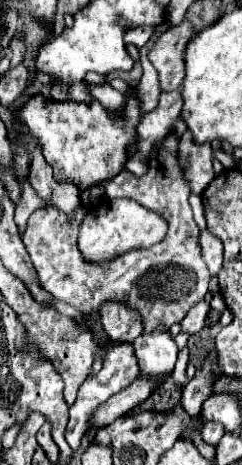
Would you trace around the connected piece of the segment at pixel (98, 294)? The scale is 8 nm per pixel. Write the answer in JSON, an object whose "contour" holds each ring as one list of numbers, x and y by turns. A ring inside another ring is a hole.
{"contour":[[162,140,156,146,154,156,150,158,150,168,142,178,124,170,113,180,104,183,104,185,108,185,105,186,105,191,110,199,130,198,130,200,142,204,144,208,156,212,158,216,162,216,168,222,166,238,152,248,132,250,132,252,122,254,122,256,118,256,110,262,92,264,92,262,86,262,82,258,82,254,78,252,78,246,76,246,76,238,78,238,76,214,74,214,74,220,68,222,64,212,60,212,58,208,48,208,48,210,36,210,28,218,28,228,22,234,22,242,26,244,26,248,30,252,30,258,36,266,38,276,40,276,42,288,46,288,54,298,58,298,66,304,74,304,82,314,100,314,100,308,106,302,126,304,142,316,144,332,154,332,158,326,168,330,172,324,180,324,180,320,186,316,186,312,194,304,198,304,198,300,204,300,204,296,208,292,210,274,208,274,208,268,206,268,206,264,200,256,200,240,198,240,200,230,198,230,198,226,192,218,192,208,190,208,190,202,188,202,190,188,188,188,188,184,186,184,186,180,180,172,180,166,176,162,176,150,178,150,178,140]]}

